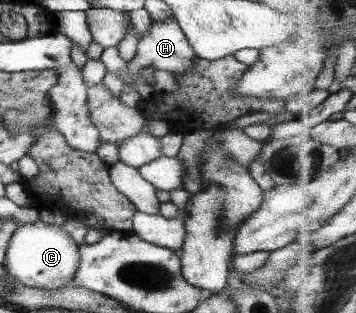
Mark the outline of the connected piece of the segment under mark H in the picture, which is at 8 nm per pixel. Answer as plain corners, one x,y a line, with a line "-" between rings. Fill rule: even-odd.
175,18
155,20
151,28
138,37
136,55
128,62
127,72
137,76
150,68
186,73
192,71
193,57
193,49

